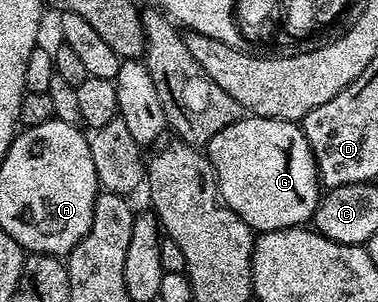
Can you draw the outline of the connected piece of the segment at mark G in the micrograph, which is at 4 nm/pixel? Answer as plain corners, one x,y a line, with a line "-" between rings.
244,116
236,124
224,128
224,132
216,132
216,136
212,136
208,144
208,157
218,177
222,201
232,208
232,212
236,212
236,216
245,220
251,230
286,230
289,226
300,226
313,219
320,201
318,165
298,122

